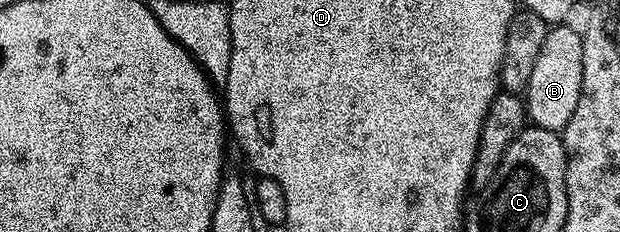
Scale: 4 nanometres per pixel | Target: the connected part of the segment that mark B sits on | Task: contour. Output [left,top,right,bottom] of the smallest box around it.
[524,25,584,132]

